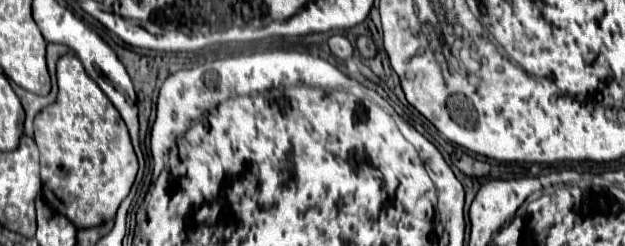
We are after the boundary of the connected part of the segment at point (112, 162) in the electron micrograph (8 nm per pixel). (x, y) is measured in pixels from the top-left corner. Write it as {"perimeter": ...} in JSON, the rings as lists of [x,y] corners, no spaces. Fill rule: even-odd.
{"perimeter":[[[75,54],[59,58],[57,86],[57,100],[35,116],[43,198],[77,228],[101,226],[115,218],[119,204],[129,194],[137,176],[137,156],[123,118],[101,88],[87,76]]]}

